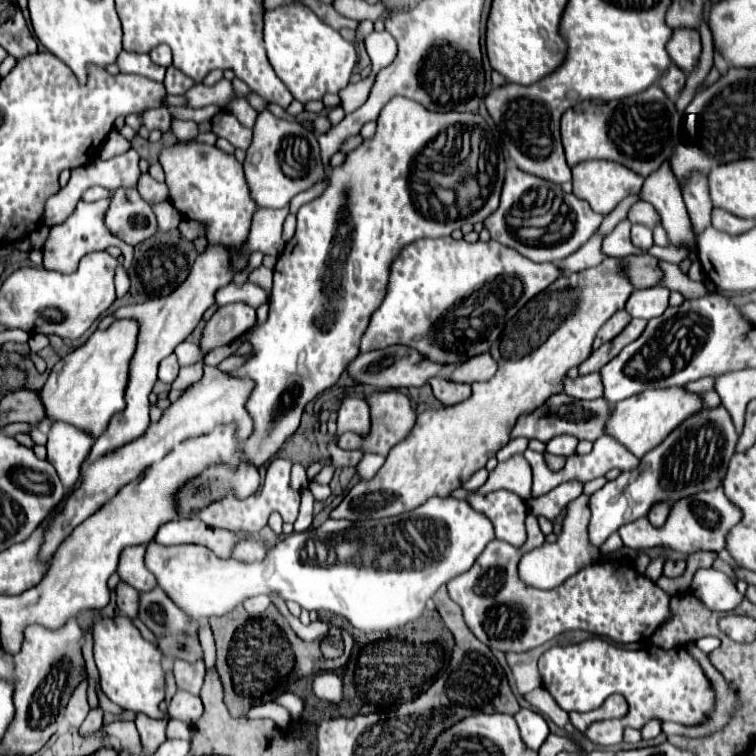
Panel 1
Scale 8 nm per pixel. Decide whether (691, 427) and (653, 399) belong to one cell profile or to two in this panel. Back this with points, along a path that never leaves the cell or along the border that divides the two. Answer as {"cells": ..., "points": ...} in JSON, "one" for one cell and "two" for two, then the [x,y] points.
{"cells":"two","points":[[640,459],[653,447],[659,446],[672,430],[675,430],[686,418],[689,418],[689,415],[692,415],[704,406]]}

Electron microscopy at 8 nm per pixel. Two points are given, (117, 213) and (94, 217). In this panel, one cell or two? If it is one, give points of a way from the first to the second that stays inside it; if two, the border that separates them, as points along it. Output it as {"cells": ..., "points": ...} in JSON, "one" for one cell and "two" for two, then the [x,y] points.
{"cells":"two","points":[[110,196],[110,208],[108,208],[104,216],[104,224],[110,230],[110,234],[117,236],[126,244],[134,247]]}

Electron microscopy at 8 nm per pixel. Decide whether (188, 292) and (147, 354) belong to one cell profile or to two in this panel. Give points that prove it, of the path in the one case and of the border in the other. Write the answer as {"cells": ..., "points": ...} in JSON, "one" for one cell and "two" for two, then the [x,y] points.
{"cells":"one","points":[[160,318]]}

